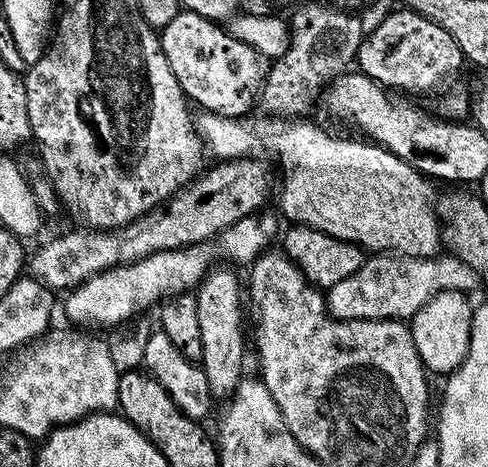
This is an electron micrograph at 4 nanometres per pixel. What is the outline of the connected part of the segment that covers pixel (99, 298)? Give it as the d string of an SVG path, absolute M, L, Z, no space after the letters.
M211 244L191 245L185 249L167 249L141 261L131 261L129 265L116 265L104 273L94 275L89 281L83 281L67 294L64 301L64 313L73 326L88 331L92 325L115 327L131 321L143 314L152 304L185 291L192 291L199 286L207 275L212 261Z

